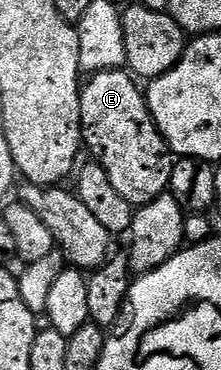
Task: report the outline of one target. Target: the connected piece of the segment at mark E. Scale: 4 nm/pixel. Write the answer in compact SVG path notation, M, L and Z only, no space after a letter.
M126 70L99 71L82 84L79 92L83 146L88 152L91 150L90 158L100 163L105 173L109 173L109 181L113 181L113 189L117 189L117 193L121 193L121 197L125 197L125 201L129 201L135 209L151 203L170 188L171 174L175 168L175 159L171 150L167 148L167 142L161 137L147 108L144 88L138 85L140 86Z

